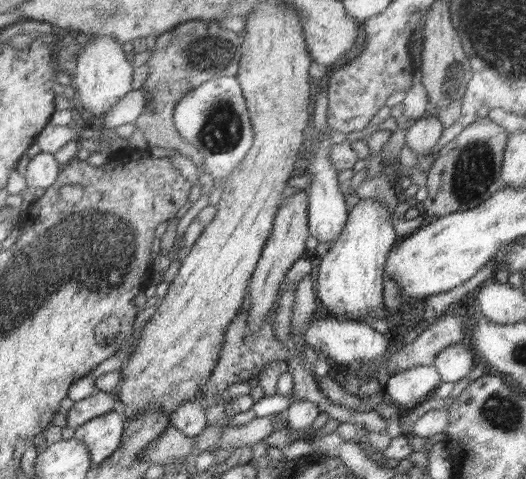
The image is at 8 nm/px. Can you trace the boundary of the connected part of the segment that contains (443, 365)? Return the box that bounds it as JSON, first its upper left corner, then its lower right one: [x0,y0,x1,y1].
[434,343,477,383]

